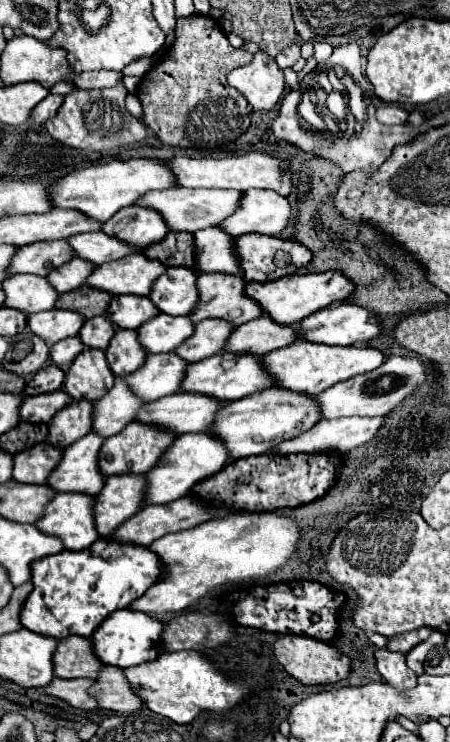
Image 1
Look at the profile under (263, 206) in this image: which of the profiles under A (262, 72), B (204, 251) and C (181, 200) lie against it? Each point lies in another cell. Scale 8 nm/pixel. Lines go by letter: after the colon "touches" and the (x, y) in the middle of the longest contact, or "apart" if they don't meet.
A: apart
B: touches (225, 232)
C: touches (231, 212)

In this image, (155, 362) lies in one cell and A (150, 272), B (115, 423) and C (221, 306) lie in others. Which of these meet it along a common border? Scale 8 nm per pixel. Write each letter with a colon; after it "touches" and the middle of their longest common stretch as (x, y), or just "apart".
A: apart
B: touches (131, 390)
C: apart

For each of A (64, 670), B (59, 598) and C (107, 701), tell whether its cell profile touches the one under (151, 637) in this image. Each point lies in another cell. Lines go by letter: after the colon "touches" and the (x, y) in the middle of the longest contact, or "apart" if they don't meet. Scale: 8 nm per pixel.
A: touches (94, 653)
B: touches (104, 619)
C: touches (113, 665)

